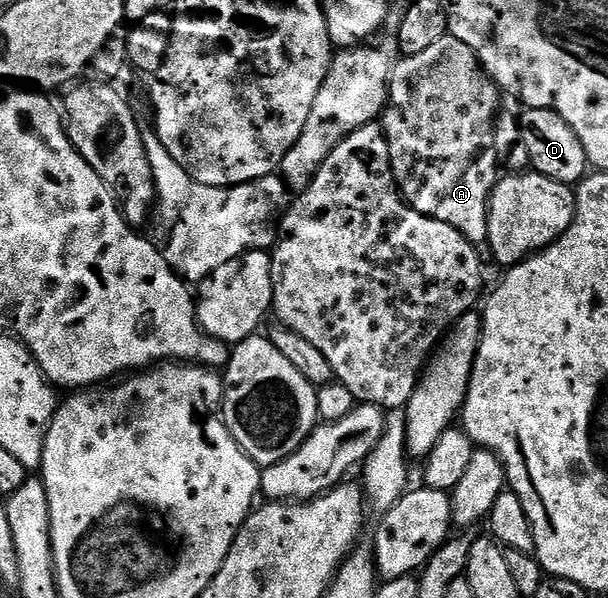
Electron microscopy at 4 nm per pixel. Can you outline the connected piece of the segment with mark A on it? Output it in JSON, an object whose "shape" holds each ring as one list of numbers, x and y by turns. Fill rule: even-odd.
{"shape":[[447,34,423,53,398,58,389,78,389,102,383,112,393,179,401,198,420,215,451,225,468,243,489,242,489,198,499,178,493,129,497,125,499,88,463,41]]}

